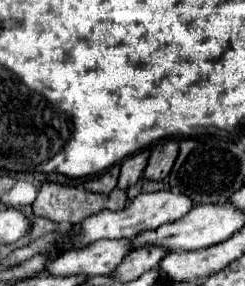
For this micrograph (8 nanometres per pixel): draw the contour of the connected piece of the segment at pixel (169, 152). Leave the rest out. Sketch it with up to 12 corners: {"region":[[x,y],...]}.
{"region":[[178,142],[154,144],[144,176],[164,180],[170,174]]}

